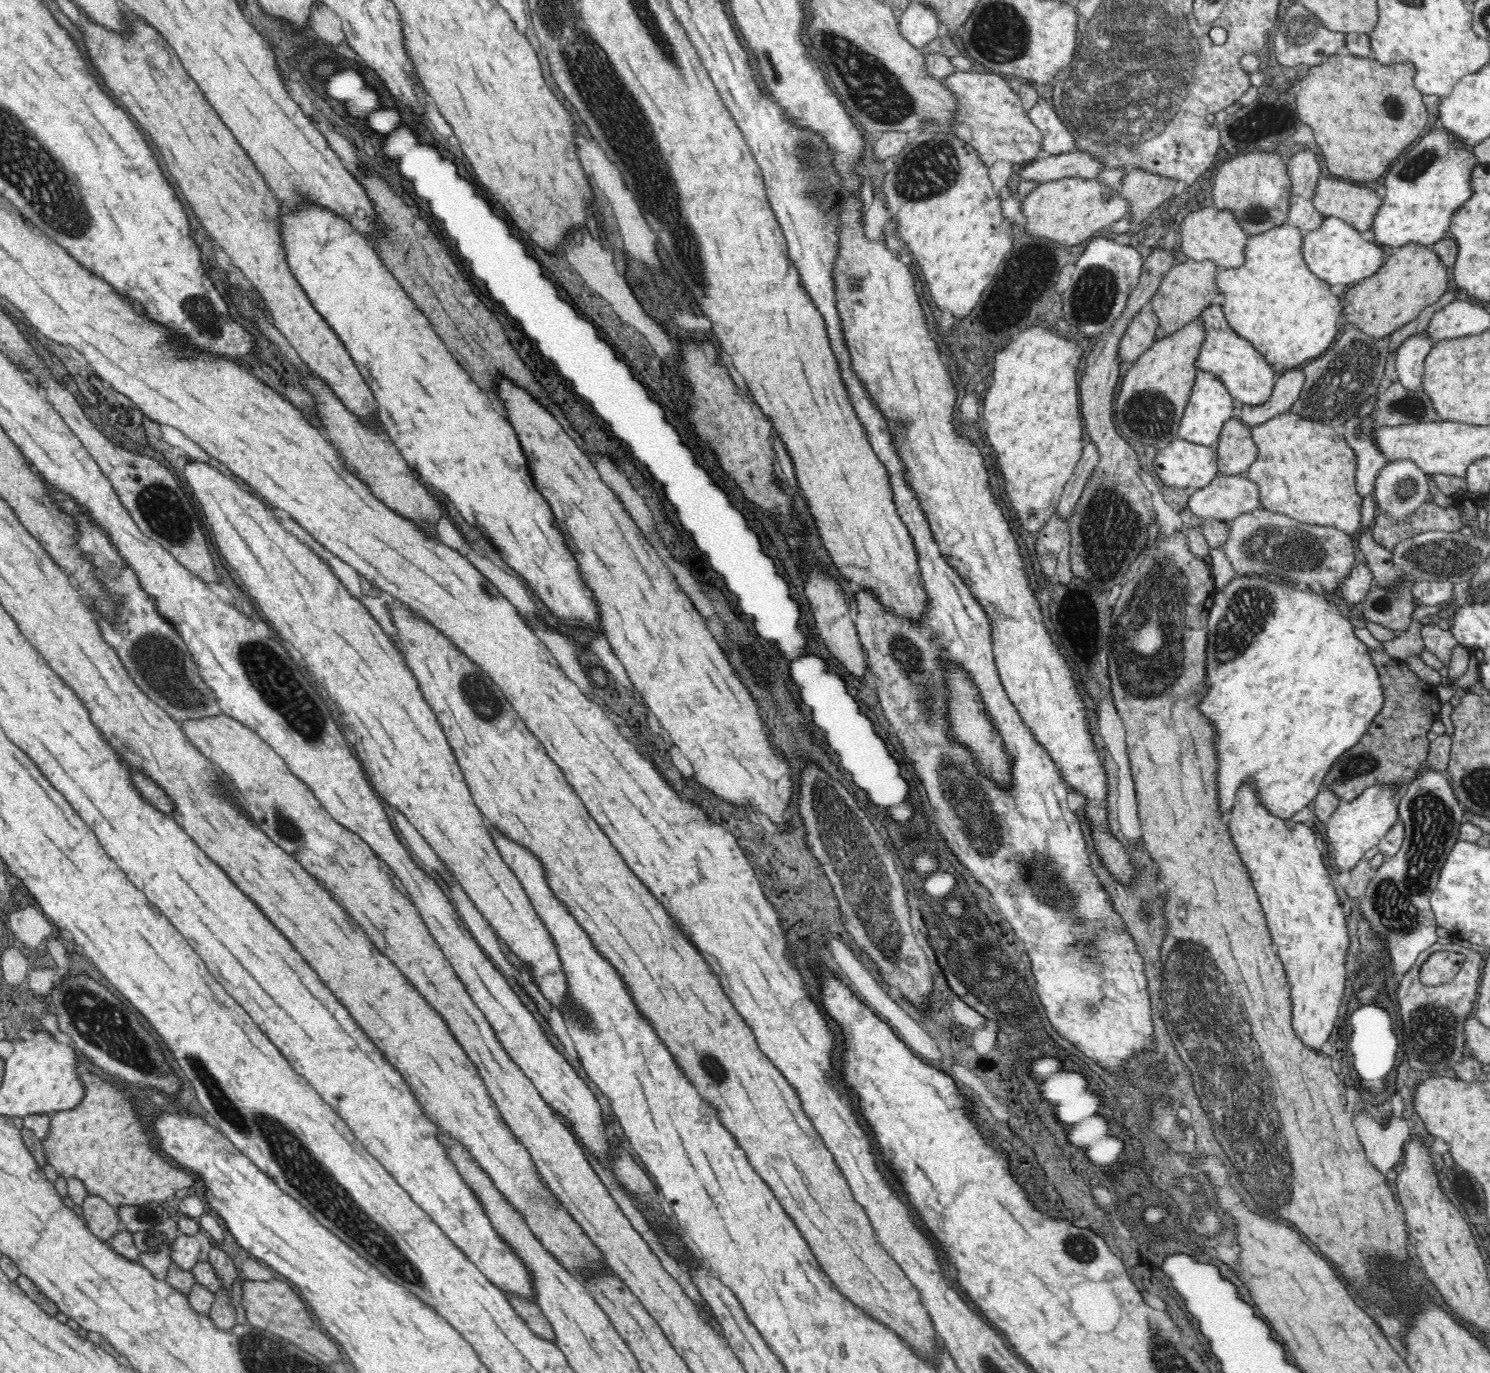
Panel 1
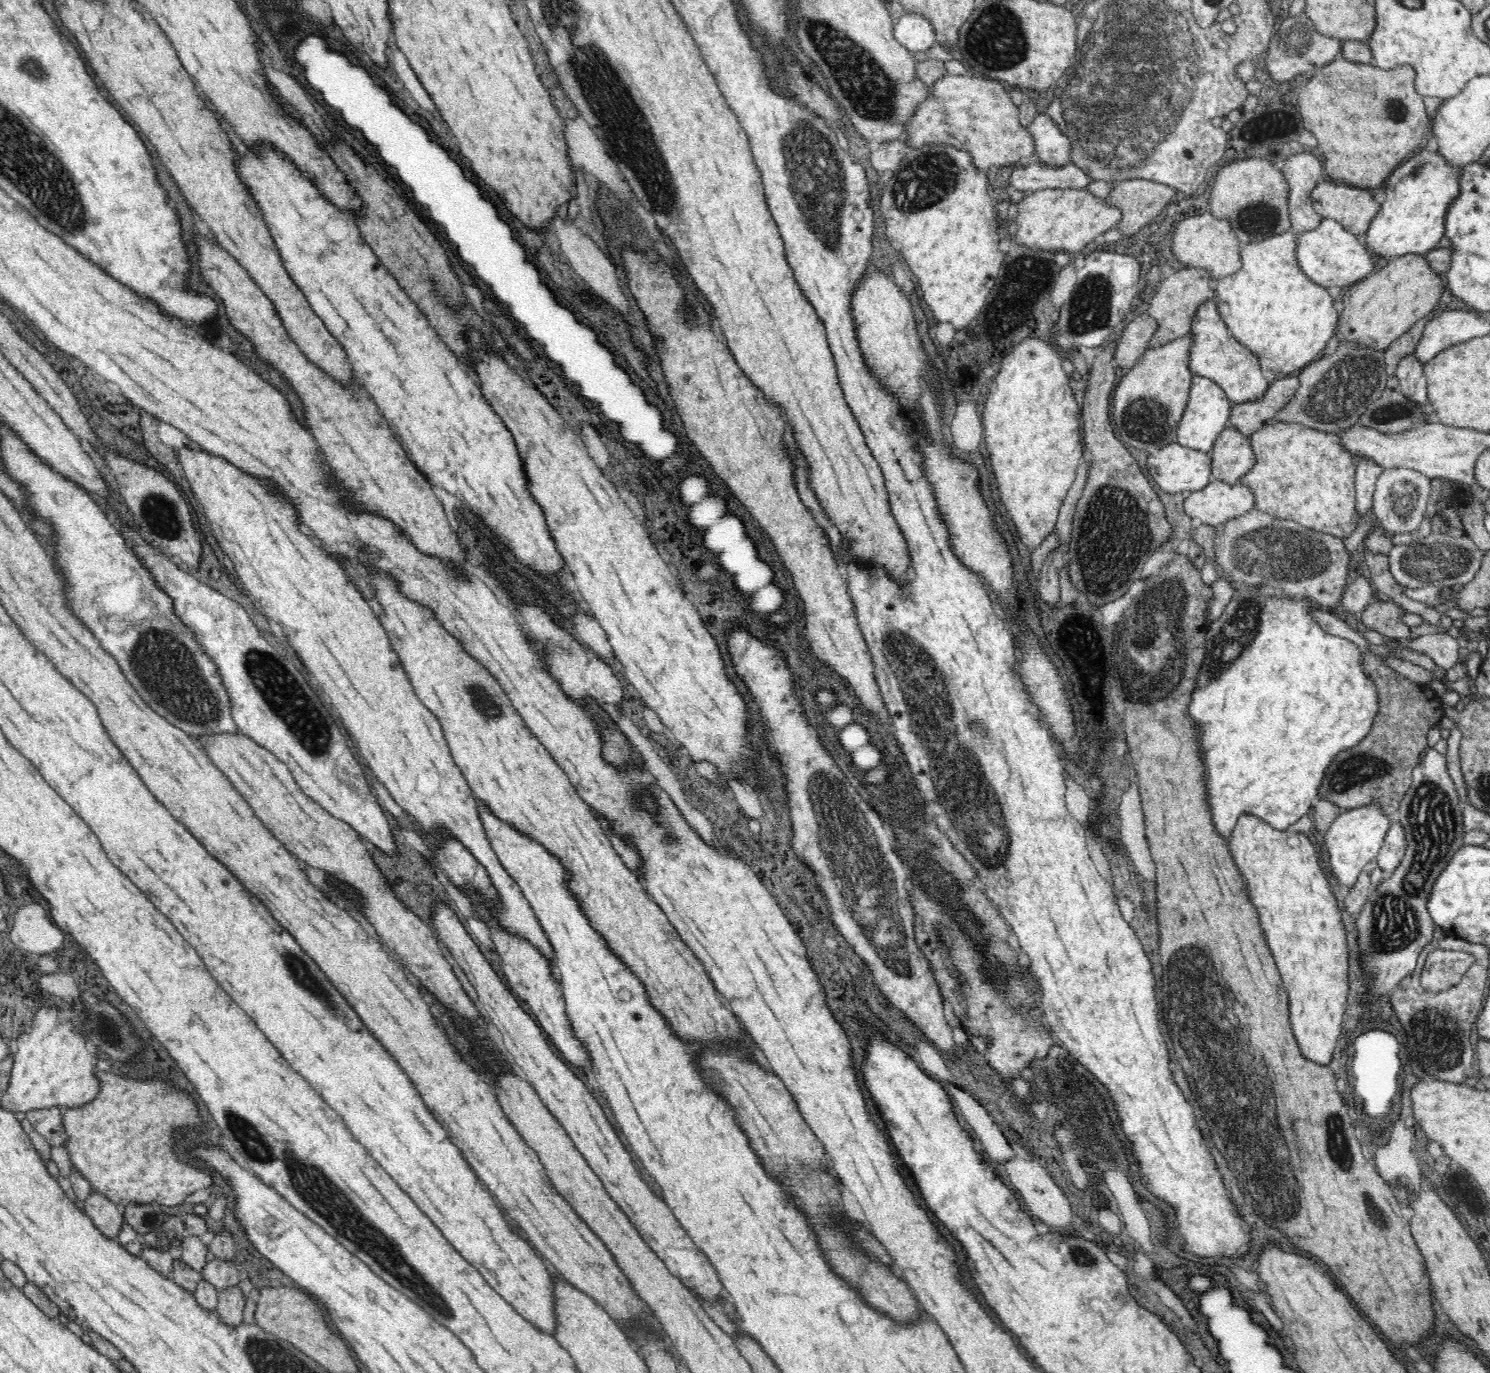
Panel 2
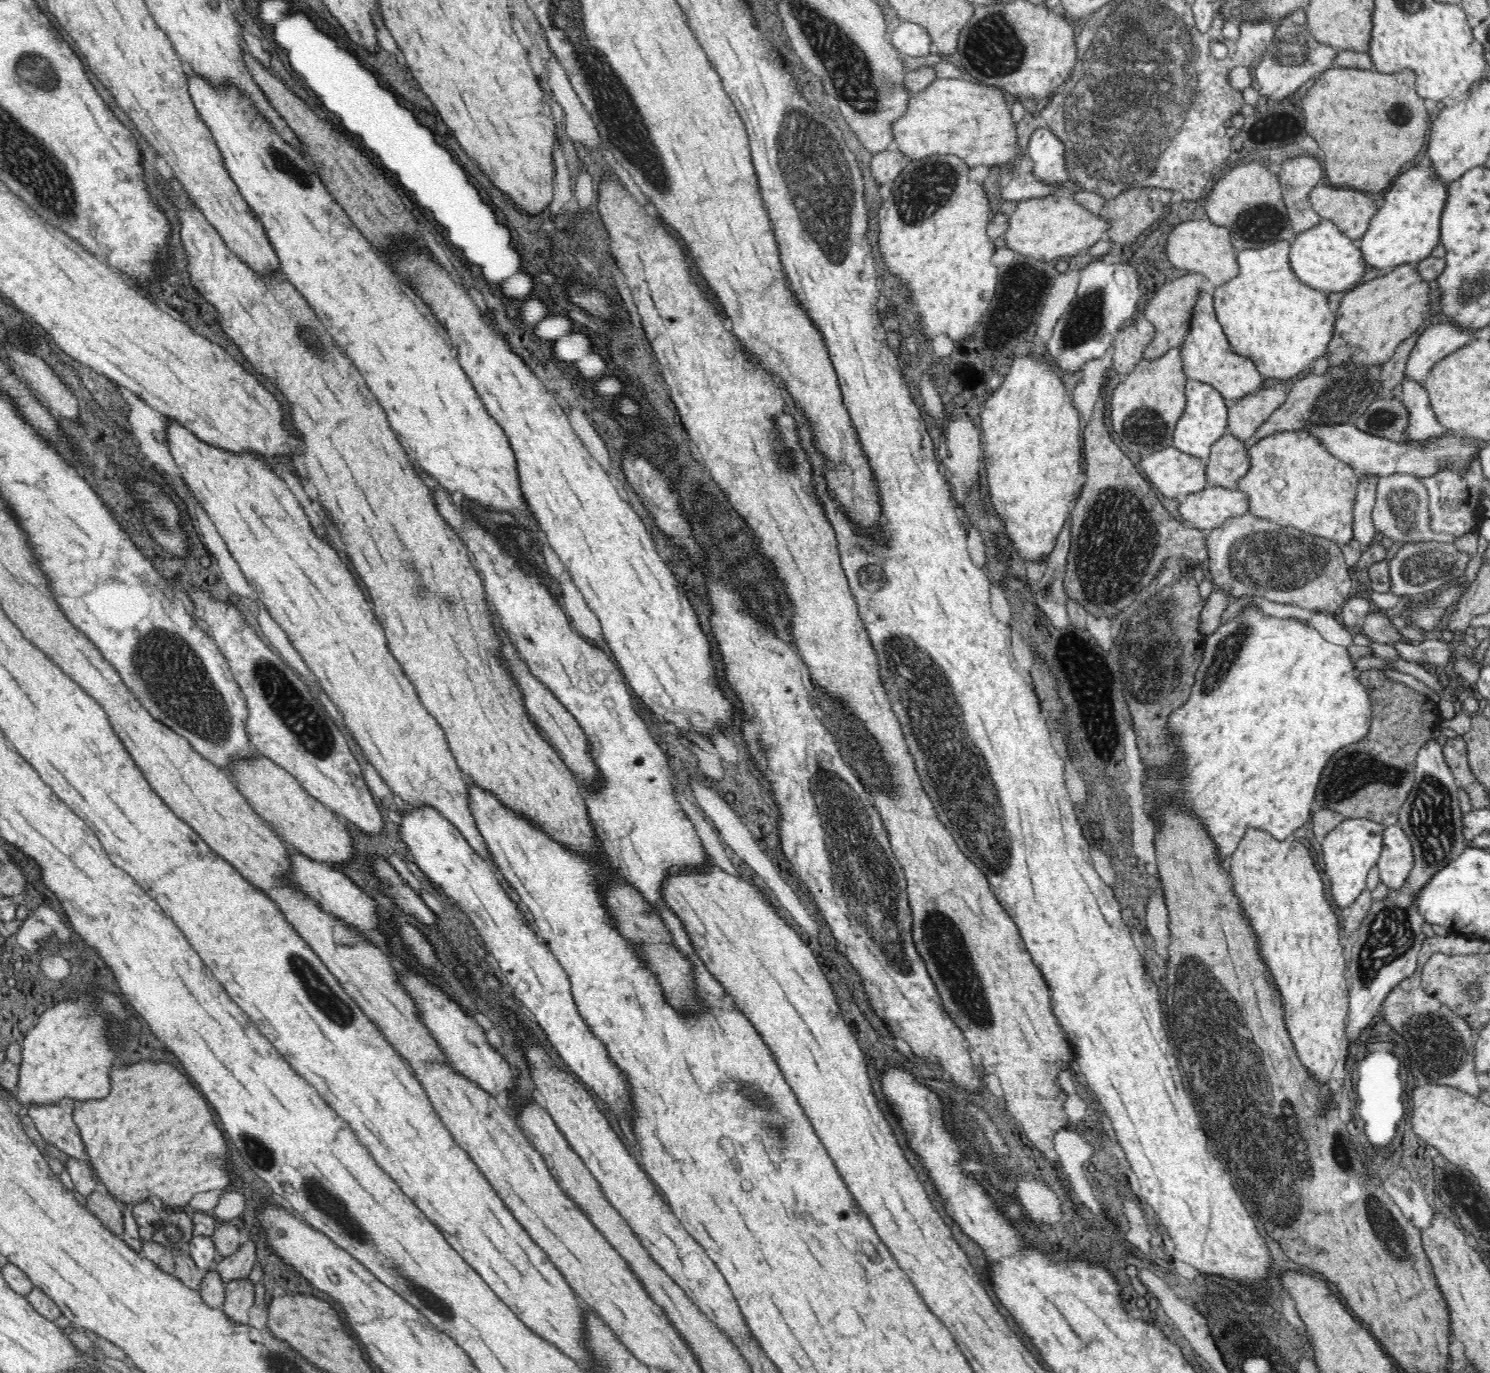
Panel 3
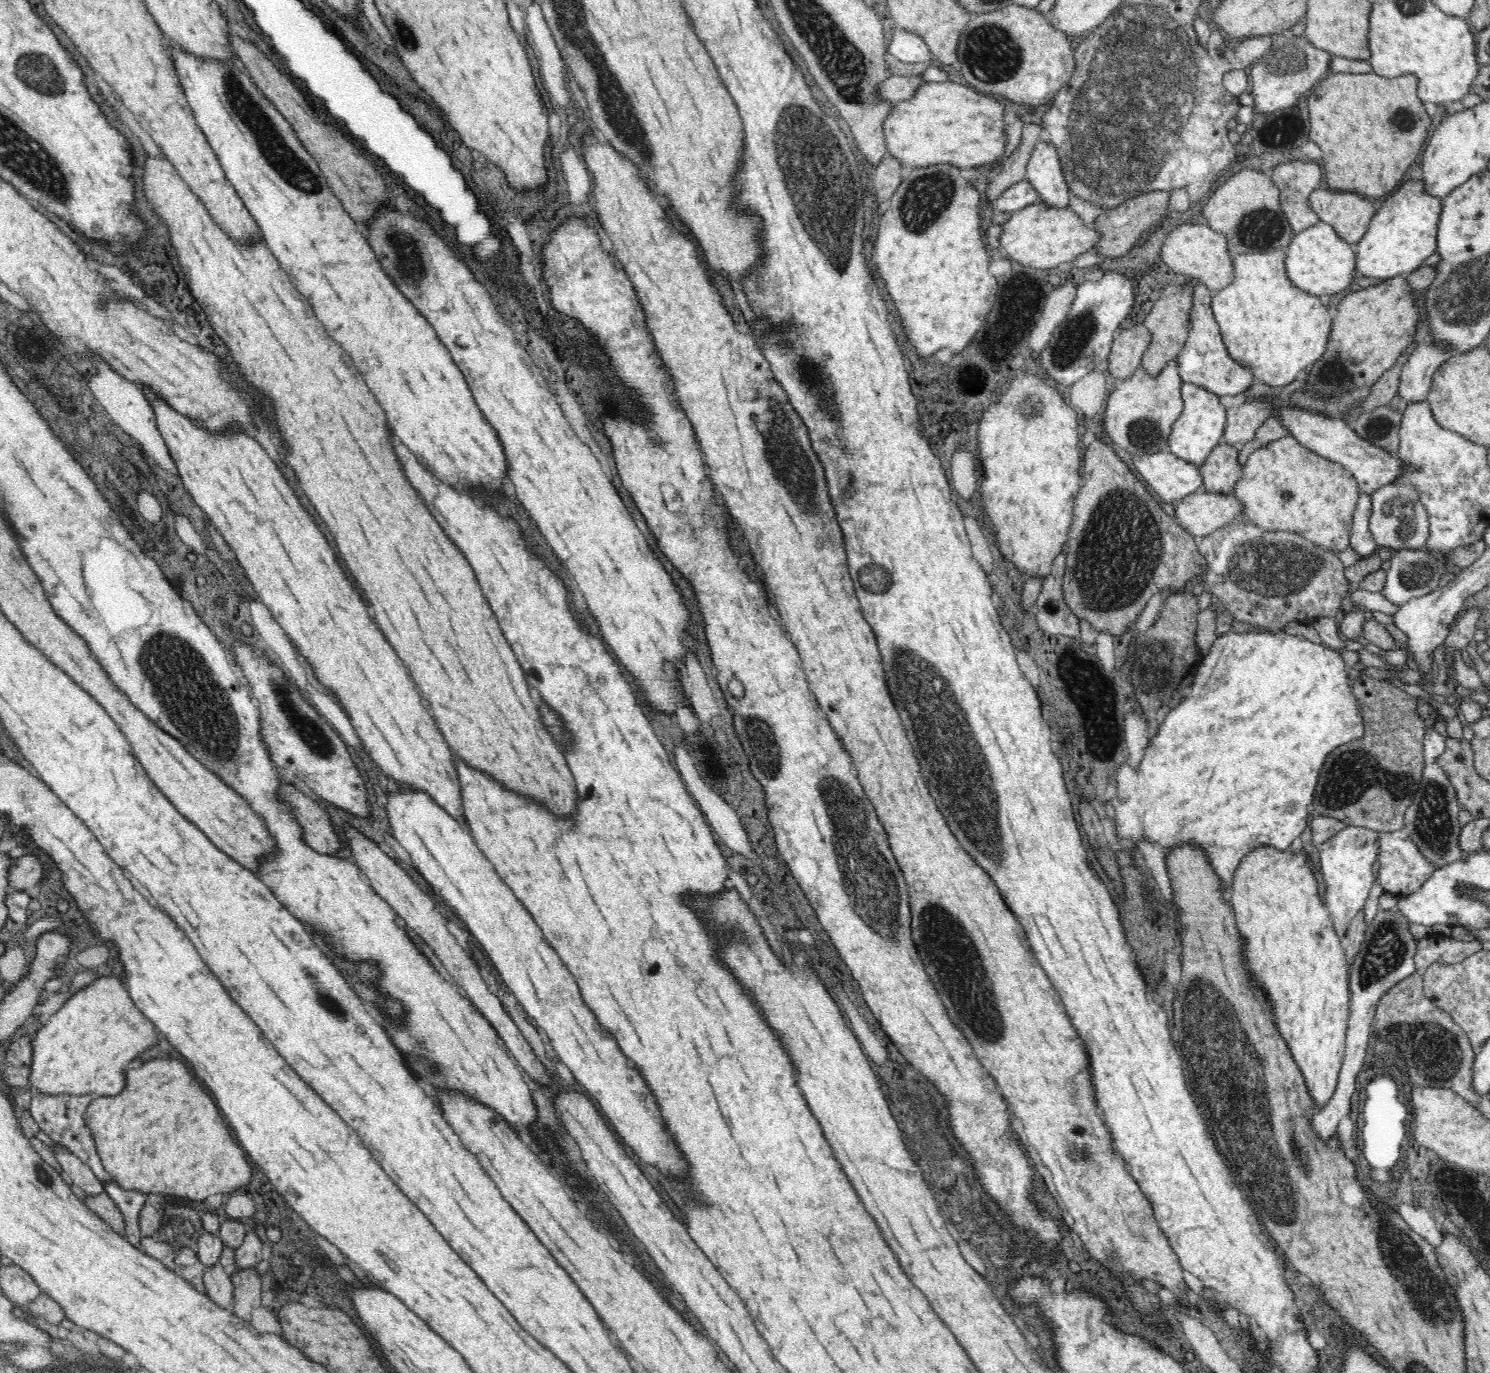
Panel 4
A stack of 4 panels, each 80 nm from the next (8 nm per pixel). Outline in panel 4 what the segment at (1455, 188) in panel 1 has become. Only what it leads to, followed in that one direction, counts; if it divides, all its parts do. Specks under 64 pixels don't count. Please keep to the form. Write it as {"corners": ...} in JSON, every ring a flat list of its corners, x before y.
{"corners":[[1404,182,1392,196,1387,196,1386,202,1371,218,1368,230,1357,242,1356,273,1364,278,1392,278,1396,274,1409,274,1420,268,1423,262,1437,250,1437,232,1442,210,1442,198,1428,191,1427,182]]}

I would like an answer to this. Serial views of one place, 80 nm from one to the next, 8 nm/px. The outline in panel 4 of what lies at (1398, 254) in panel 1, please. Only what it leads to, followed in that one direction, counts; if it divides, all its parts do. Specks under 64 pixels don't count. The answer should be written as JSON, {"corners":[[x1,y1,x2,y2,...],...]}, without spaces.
{"corners":[[1405,273,1393,275,1392,280,1386,279,1386,282,1378,286,1352,291,1342,297,1336,308,1325,353,1309,367,1312,376,1306,379,1305,390,1310,392,1312,397,1326,401,1334,396,1348,395,1351,390,1360,386,1371,388,1375,382,1378,382,1378,378,1396,364,1398,356,1414,341,1418,322,1418,306,1413,299,1416,293,1409,288]]}

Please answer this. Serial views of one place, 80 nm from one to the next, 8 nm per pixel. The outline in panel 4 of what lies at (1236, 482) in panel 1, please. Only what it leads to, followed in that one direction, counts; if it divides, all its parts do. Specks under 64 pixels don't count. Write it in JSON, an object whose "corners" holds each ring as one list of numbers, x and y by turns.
{"corners":[[1201,490,1175,502,1176,524,1198,539,1232,522,1242,512,1242,499,1222,491]]}

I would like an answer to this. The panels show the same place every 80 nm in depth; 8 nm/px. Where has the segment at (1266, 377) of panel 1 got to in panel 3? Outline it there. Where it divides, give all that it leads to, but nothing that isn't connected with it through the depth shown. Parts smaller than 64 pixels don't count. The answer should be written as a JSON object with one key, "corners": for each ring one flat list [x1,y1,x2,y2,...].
{"corners":[[1206,288,1199,294,1196,301,1188,336,1181,344,1180,356,1183,359,1183,371,1187,380,1196,379,1198,382,1206,382,1220,391,1220,395,1231,403,1242,400,1248,392,1254,392,1262,388,1262,375,1256,368,1252,359,1246,358,1236,351,1228,342,1227,335,1224,334,1223,327,1219,323,1213,305,1213,295,1211,288]]}

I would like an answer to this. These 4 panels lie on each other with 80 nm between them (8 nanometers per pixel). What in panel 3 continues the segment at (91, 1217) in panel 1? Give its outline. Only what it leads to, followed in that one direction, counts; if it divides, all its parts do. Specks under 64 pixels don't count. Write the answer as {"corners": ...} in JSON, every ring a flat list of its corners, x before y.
{"corners":[[94,1190,90,1196,86,1197,86,1209,102,1221,102,1225,110,1229,112,1233,119,1237,124,1233,122,1208,112,1195,104,1193,104,1190]]}

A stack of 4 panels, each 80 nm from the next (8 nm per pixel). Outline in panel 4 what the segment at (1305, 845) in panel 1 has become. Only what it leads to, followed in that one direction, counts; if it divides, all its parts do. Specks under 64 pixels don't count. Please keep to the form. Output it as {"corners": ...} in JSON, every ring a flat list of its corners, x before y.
{"corners":[[1262,843,1252,847,1247,853,1244,853,1236,866,1236,876,1234,876,1234,888,1230,892,1231,905,1234,907,1235,918,1239,930,1244,935,1244,951,1250,963,1250,971,1252,977,1256,975,1266,997,1270,999,1274,1005,1275,1022,1278,1023,1279,1033,1283,1035,1283,1039,1287,1042,1291,1055,1299,1064,1300,1071,1303,1071,1304,1079,1307,1080,1308,1088,1311,1090,1313,1098,1315,1098,1317,1111,1320,1111,1333,1098,1339,1072,1342,1067,1342,1060,1345,1052,1346,1032,1349,1019,1349,1002,1351,993,1349,991,1349,965,1345,958,1345,950,1341,945,1341,938,1335,931,1335,925,1332,922,1331,911,1326,910,1326,904,1322,903,1322,898,1318,895,1318,882,1314,878,1314,874,1310,872,1306,858,1302,854,1288,854,1288,852,1278,852,1280,847]]}

